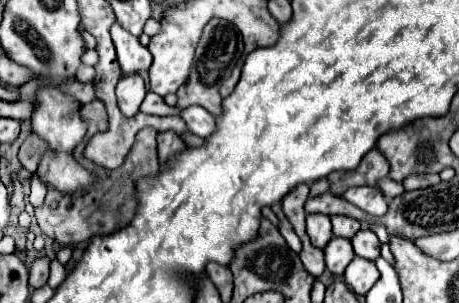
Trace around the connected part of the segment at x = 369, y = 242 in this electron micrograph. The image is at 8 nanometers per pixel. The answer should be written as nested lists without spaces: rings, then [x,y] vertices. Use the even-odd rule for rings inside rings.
[[[361,228],[353,238],[353,248],[355,254],[365,258],[365,260],[377,260],[379,258],[379,250],[381,250],[381,242],[375,236],[375,232],[371,228]]]

